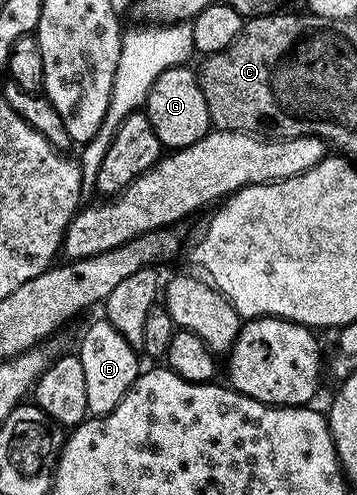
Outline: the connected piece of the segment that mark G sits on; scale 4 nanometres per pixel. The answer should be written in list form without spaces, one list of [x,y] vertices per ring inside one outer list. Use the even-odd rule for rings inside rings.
[[[182,64],[162,71],[162,75],[154,79],[154,87],[150,87],[148,98],[144,100],[143,112],[147,113],[161,146],[168,151],[198,143],[198,139],[205,137],[213,128],[210,107],[206,105],[206,95],[202,95],[197,70],[188,68],[187,64]]]

